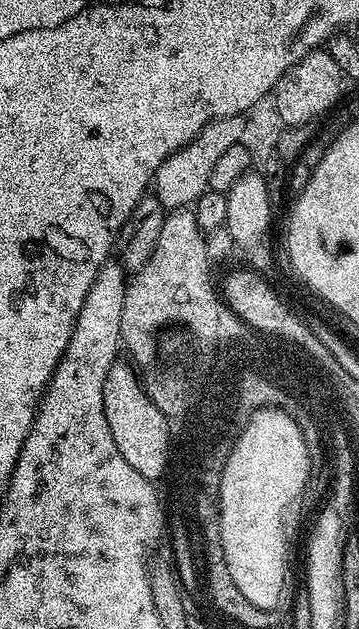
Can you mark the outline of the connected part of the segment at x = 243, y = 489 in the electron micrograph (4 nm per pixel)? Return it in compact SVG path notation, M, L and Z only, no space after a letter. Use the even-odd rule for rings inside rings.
M277 408L257 409L243 422L244 430L240 438L231 442L231 449L221 471L218 520L220 522L220 542L230 567L230 575L238 591L259 609L274 609L281 603L284 580L288 577L288 545L284 542L284 512L292 505L292 500L308 485L307 451L303 433L298 423L288 413Z

